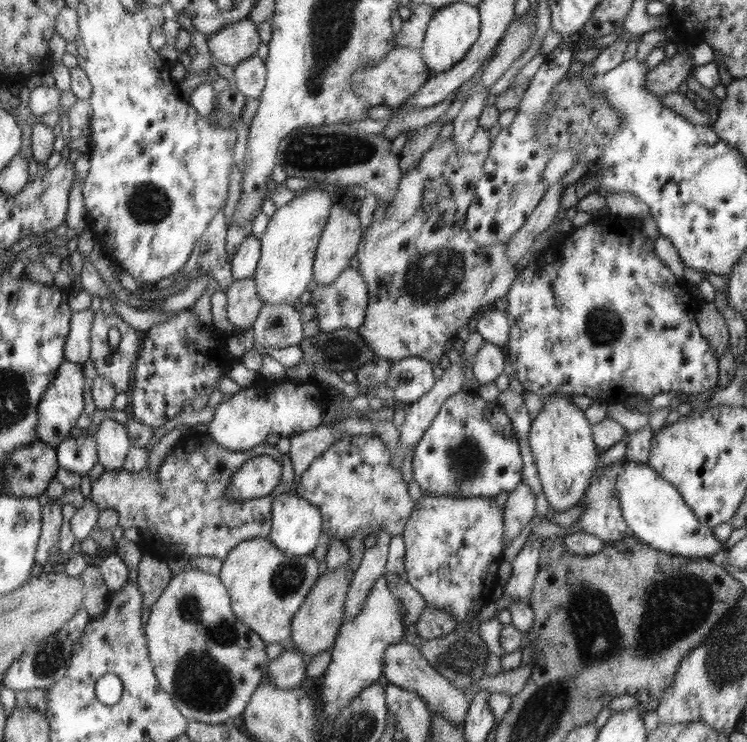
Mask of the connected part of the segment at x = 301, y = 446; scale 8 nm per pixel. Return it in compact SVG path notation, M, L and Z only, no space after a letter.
M325 424L300 435L292 435L289 437L290 448L287 455L292 459L293 468L297 468L298 474L302 474L316 457L344 435L346 434L335 426Z

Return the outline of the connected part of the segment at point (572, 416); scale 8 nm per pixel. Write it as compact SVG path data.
M553 392L542 399L544 407L532 421L528 442L542 483L542 492L556 514L570 510L586 496L593 482L599 450L593 440L593 425L578 408L572 395Z

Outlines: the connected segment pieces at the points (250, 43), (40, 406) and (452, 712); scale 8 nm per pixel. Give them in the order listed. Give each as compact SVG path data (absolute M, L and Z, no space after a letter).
M249 18L224 27L222 32L206 36L211 54L211 67L221 60L222 64L236 66L256 54L261 40L257 25Z
M66 361L57 372L57 378L50 384L48 390L42 395L41 402L37 404L37 433L42 442L52 448L57 446L68 437L72 436L70 430L76 426L78 416L84 412L84 376L82 376L80 363Z
M412 637L404 641L390 644L384 652L383 672L390 684L404 690L415 692L436 715L445 717L454 724L462 724L469 712L471 701L465 696L464 689L457 688L452 681L446 679L422 656L419 642Z

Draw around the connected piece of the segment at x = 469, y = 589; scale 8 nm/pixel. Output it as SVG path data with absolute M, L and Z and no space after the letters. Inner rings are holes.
M423 494L416 501L406 528L401 532L405 542L404 572L408 581L427 602L428 607L452 613L458 622L471 621L478 616L481 608L490 600L498 584L498 567L501 564L505 539L505 510L493 497L454 498ZM440 568L448 568L446 576L440 576Z

